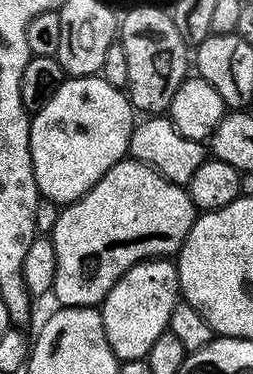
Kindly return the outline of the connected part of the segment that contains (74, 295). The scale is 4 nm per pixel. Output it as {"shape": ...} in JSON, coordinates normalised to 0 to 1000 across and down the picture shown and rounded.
{"shape":[[[510,420],[486,425],[478,436],[443,441],[443,452],[427,452],[427,463],[411,463],[411,473],[395,473],[395,484],[379,484],[379,495],[352,516],[328,521],[320,532],[304,532],[296,543],[257,545],[229,567],[229,588],[206,620],[221,666],[221,751],[206,781],[209,797],[229,797],[225,807],[249,821],[387,821],[403,802],[431,791],[443,762],[458,762],[458,751],[474,751],[474,741],[490,730],[506,730],[506,719],[522,719],[522,709],[565,703],[573,693],[652,693],[700,684],[704,668],[727,655],[727,644],[759,612],[771,583],[775,556],[723,492],[664,484],[628,457],[605,457],[585,439],[545,436]]]}

